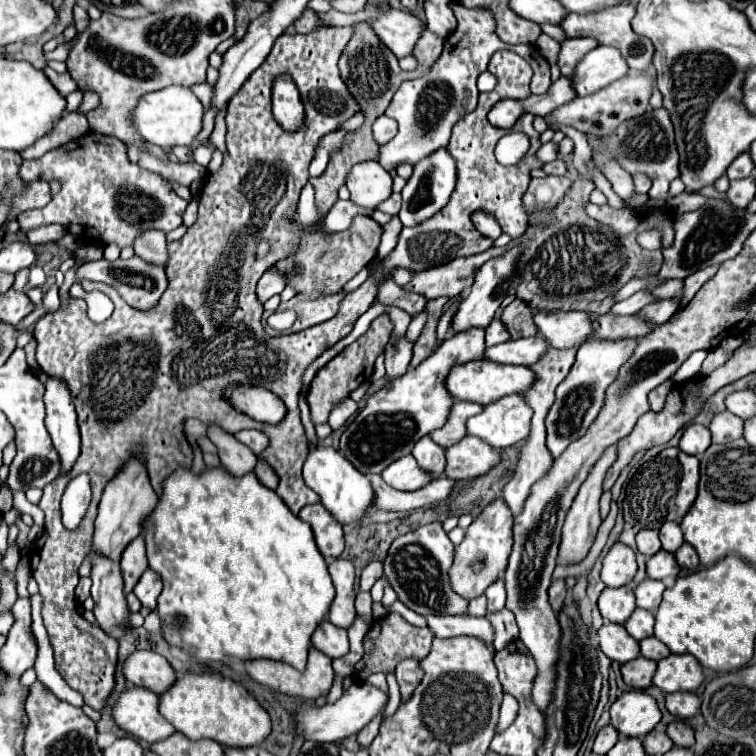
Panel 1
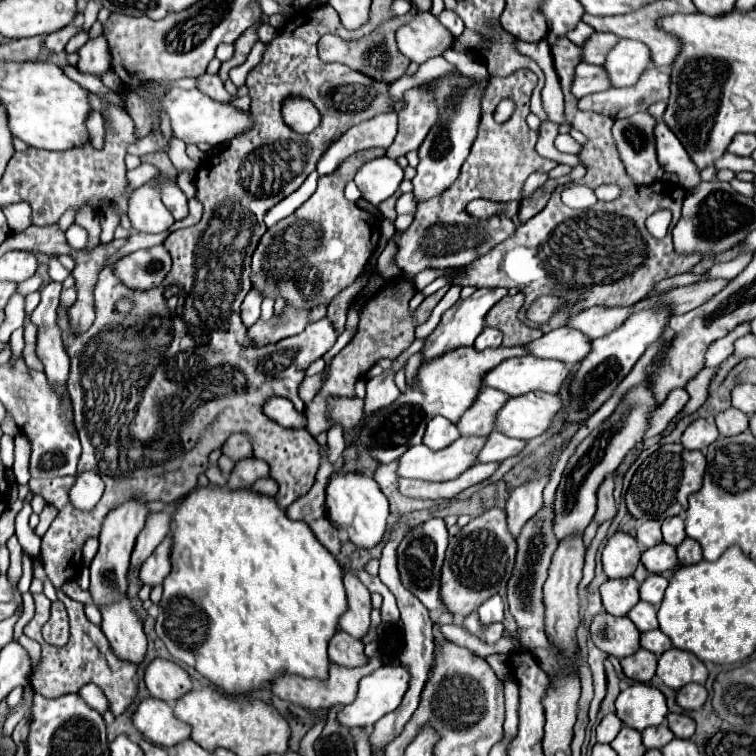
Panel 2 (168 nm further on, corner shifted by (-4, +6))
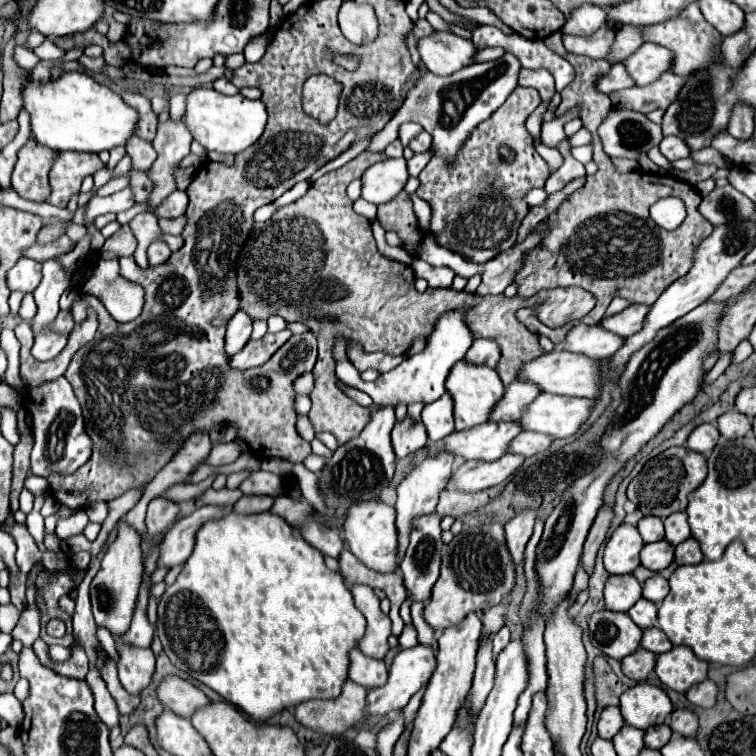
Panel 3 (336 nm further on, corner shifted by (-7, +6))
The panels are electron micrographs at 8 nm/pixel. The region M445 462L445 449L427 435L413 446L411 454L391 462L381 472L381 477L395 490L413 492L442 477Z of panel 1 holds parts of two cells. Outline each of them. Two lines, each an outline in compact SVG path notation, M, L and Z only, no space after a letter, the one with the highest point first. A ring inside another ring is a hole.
M430 435L423 436L422 439L413 446L411 456L414 456L420 469L433 475L433 479L442 477L445 472L445 449L438 443L433 442Z
M411 454L391 462L381 472L381 477L383 482L386 482L386 485L391 486L391 488L409 492L419 490L422 486L433 481L433 475L427 474L427 472L420 469L416 459Z

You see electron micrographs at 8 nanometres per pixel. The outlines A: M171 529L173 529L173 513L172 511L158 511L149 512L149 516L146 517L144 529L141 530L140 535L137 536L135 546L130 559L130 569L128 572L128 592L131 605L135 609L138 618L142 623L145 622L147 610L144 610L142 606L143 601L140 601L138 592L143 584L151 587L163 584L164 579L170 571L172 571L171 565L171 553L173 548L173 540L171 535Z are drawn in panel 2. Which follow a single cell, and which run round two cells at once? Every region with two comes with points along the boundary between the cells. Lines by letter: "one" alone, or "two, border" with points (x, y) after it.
A: two, border (170, 533), (141, 564), (138, 578), (143, 583)

